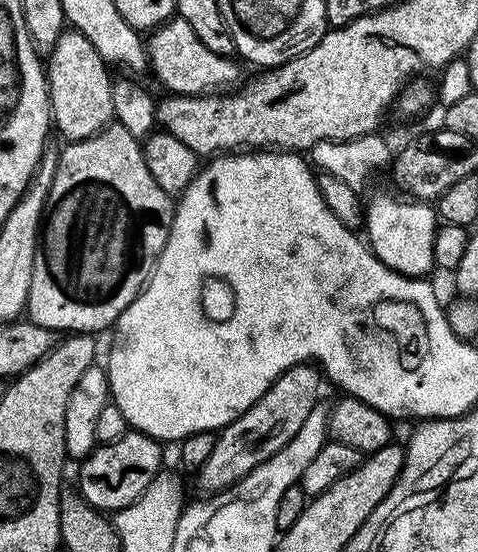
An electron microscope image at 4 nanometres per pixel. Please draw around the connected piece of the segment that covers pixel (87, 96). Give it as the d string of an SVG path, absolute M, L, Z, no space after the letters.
M66 29L61 32L55 49L47 57L47 78L49 81L49 109L51 123L62 135L62 140L79 143L92 135L98 135L114 122L113 89L114 80L109 80L110 68L99 57L95 45L83 37L83 33Z

